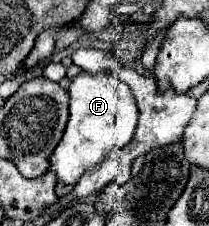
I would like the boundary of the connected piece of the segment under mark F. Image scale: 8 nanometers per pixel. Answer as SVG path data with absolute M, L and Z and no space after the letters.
M79 72L67 90L69 94L69 120L65 134L53 150L49 162L51 170L63 184L75 184L83 172L97 166L109 152L129 144L137 126L137 106L131 88L113 72Z

